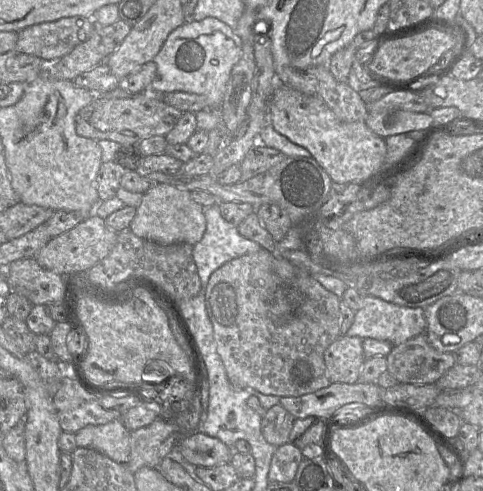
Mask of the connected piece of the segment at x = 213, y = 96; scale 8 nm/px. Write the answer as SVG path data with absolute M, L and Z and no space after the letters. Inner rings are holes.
M213 17L202 20L187 20L169 34L154 58L153 62L157 66L157 72L150 88L161 92L182 91L203 95L211 100L211 106L214 109L219 109L231 71L241 56L242 40L227 24Z

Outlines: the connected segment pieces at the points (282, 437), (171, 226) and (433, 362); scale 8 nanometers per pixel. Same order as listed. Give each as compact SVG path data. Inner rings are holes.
M280 404L267 410L261 421L264 438L279 447L289 442L289 436L296 418Z
M153 183L143 194L141 204L129 229L138 237L161 244L195 245L203 238L206 230L206 218L203 206L194 201L189 191L170 184Z
M425 333L394 346L386 356L386 361L387 372L394 376L399 383L413 385L436 384L436 382L456 364L454 354L436 350L429 343Z

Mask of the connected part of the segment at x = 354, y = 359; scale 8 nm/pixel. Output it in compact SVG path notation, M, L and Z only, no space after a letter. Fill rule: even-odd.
M342 335L324 352L326 376L331 383L354 384L366 360L360 337Z

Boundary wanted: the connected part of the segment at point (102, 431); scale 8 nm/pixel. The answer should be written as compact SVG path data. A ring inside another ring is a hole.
M122 420L86 426L74 435L77 447L93 449L126 465L130 455L130 431Z

